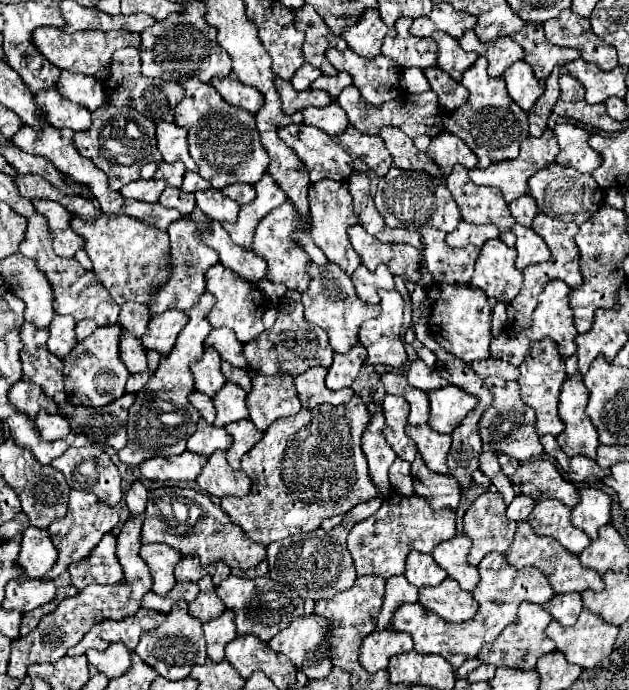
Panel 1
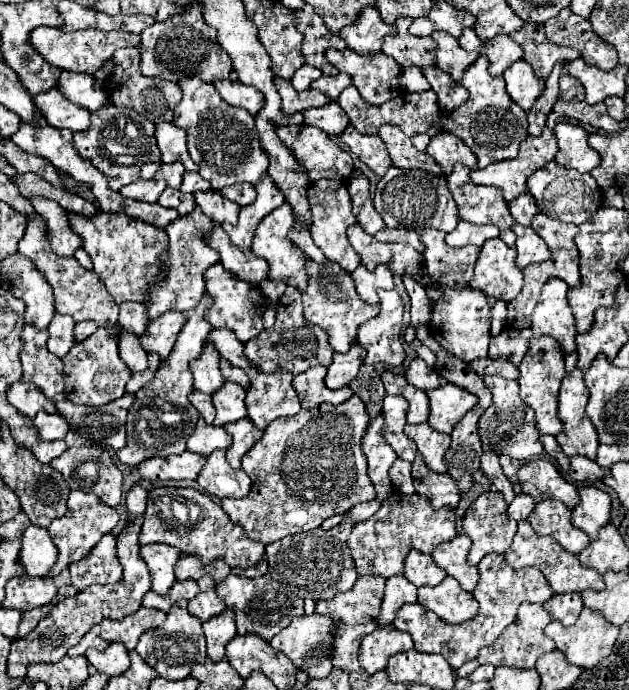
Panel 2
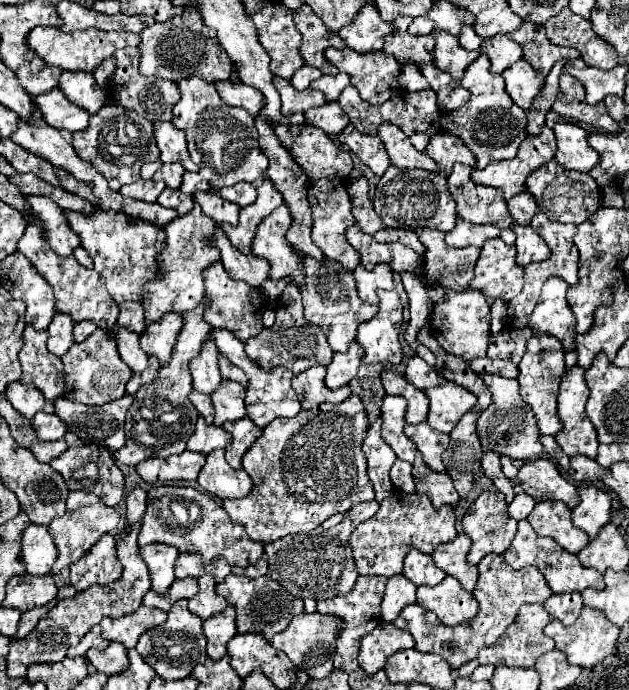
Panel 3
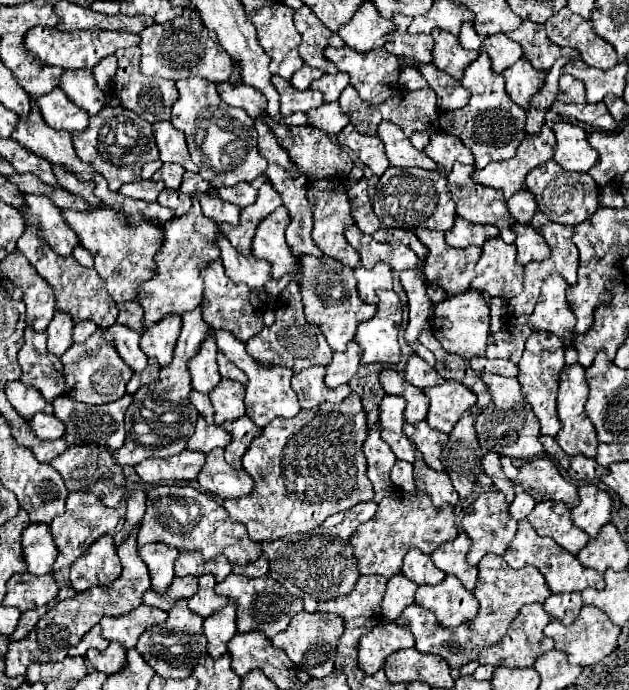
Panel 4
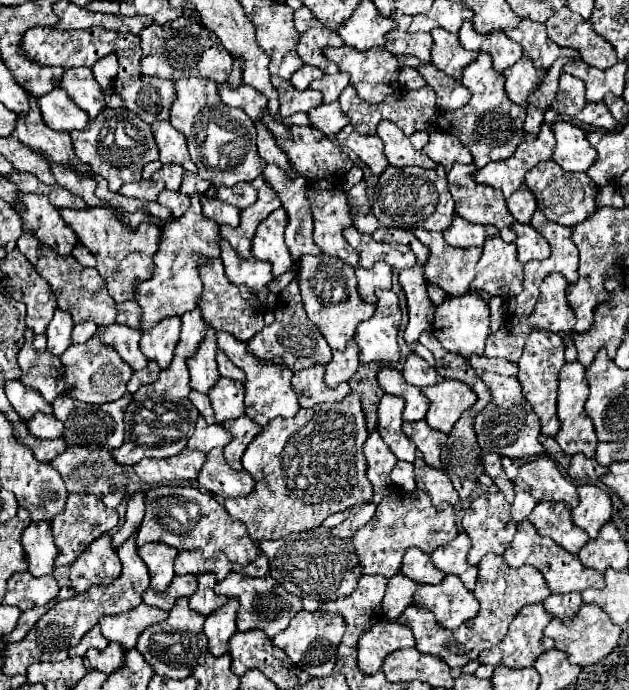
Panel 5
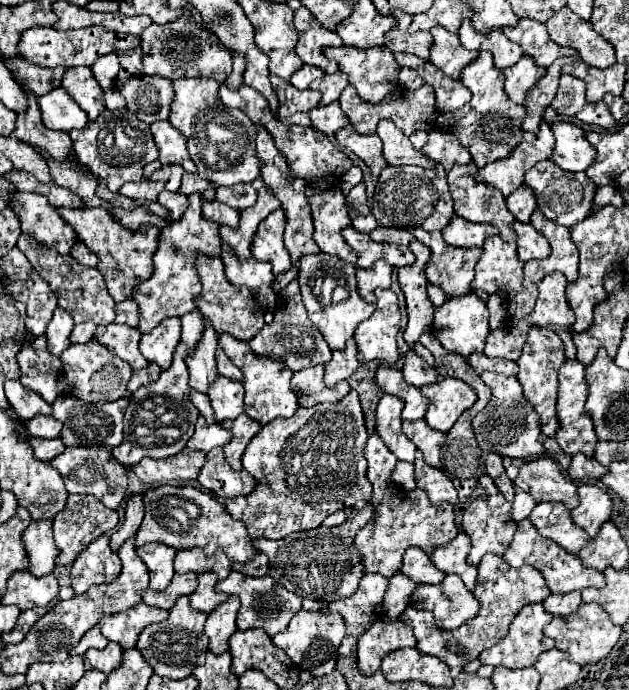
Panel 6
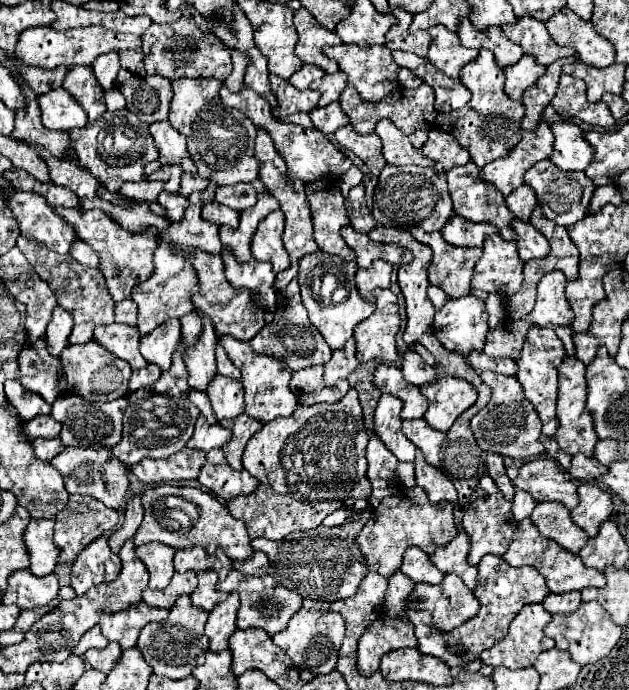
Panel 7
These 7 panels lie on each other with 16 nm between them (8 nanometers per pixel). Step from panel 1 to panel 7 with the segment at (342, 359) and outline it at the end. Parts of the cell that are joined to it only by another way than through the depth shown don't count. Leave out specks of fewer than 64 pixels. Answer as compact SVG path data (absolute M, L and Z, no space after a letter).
M348 340L348 344L344 344L344 348L340 350L334 350L328 364L324 364L324 382L334 386L338 380L348 378L356 366L358 360L356 360L354 340Z

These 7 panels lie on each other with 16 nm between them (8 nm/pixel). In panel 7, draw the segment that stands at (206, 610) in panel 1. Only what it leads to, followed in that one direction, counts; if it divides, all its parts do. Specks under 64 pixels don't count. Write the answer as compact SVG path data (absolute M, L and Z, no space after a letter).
M212 570L198 572L198 586L196 586L196 590L190 594L192 604L194 604L196 608L212 610L218 602L226 600L226 592L216 590L216 582L218 582L216 572L212 572Z

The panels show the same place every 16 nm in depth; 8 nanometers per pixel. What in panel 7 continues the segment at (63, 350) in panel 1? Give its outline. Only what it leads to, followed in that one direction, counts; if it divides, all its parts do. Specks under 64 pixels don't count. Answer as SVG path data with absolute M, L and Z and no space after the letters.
M56 306L52 312L52 318L48 322L46 334L44 334L48 352L52 356L60 356L60 352L68 346L68 334L72 332L72 326L74 326L72 316L68 312L64 312L64 308Z

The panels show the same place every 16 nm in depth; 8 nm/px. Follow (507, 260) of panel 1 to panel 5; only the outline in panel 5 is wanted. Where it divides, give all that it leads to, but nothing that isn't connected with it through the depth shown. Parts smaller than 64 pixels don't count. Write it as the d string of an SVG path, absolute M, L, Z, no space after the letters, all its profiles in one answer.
M500 236L484 242L482 258L476 264L472 290L484 290L490 296L510 298L522 292L522 264L516 256L516 244L506 244Z

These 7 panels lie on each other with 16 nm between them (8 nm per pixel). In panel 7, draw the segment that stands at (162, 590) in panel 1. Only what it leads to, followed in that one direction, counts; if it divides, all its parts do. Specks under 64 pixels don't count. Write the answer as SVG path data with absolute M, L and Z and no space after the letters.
M152 542L152 544L144 544L136 548L136 556L146 564L148 572L150 572L150 588L166 588L172 574L174 574L174 564L172 564L172 556L174 550L168 548L166 544L160 542Z

